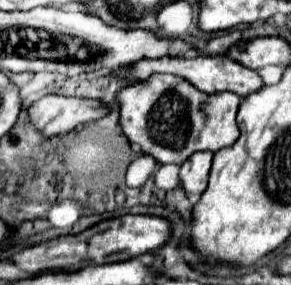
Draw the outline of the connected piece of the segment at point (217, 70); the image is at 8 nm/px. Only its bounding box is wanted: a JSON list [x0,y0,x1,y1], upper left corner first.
[117,56,265,98]

